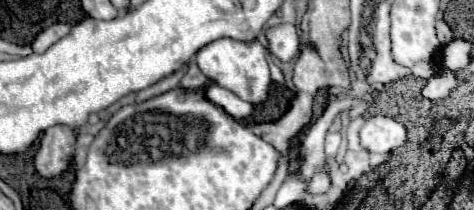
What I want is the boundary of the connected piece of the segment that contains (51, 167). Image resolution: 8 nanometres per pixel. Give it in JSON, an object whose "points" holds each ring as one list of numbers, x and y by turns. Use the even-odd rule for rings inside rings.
{"points":[[51,126,41,136,41,146,33,158,35,170,43,178,61,176,69,170,77,150,77,134,69,126]]}

